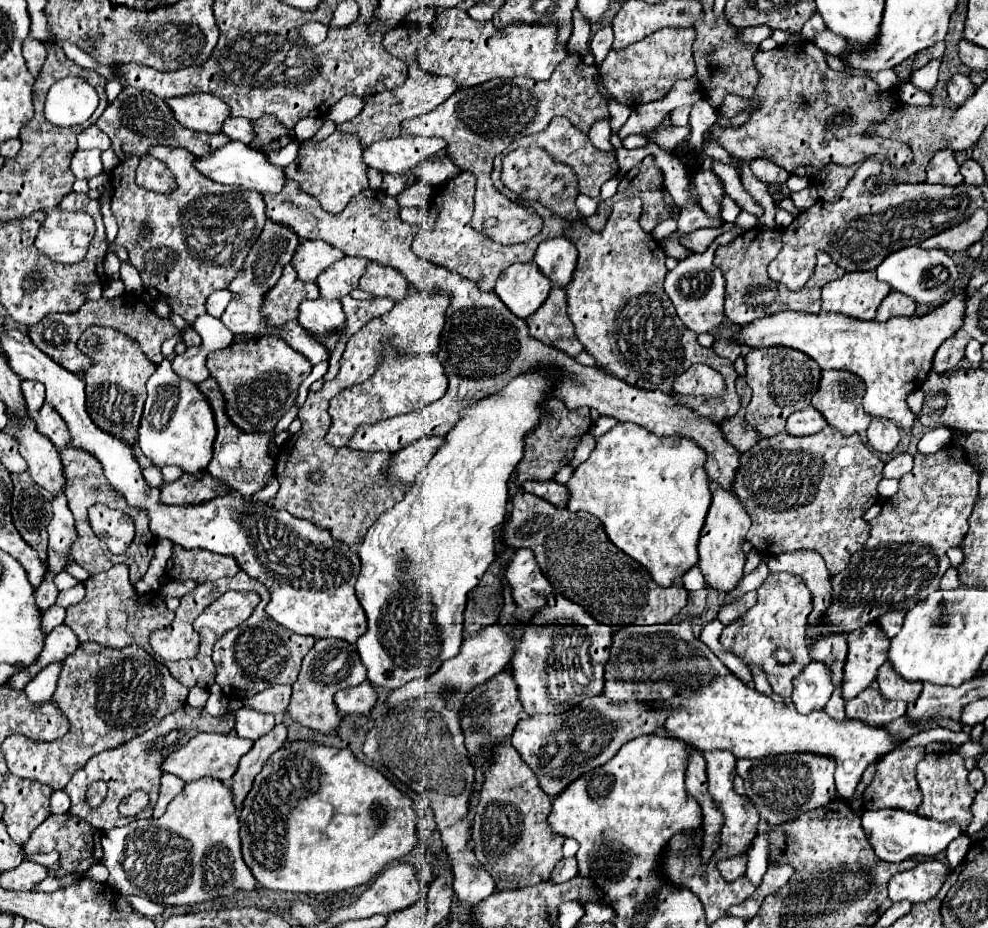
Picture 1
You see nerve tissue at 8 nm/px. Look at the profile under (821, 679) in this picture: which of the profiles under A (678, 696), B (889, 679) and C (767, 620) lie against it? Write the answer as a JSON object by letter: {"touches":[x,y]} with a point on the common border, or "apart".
{"A":{"touches":[801,712]},"B":"apart","C":{"touches":[796,677]}}

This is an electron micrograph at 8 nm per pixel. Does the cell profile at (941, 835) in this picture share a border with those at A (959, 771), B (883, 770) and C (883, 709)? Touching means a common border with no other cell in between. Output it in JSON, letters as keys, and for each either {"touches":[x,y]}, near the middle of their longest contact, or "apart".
{"A":{"touches":[941,821]},"B":{"touches":[891,807]},"C":"apart"}

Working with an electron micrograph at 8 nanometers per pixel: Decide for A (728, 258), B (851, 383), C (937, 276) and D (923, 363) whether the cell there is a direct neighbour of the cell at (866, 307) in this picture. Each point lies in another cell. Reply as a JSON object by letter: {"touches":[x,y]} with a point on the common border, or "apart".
{"A":{"touches":[824,285]},"B":"apart","C":{"touches":[881,280]},"D":{"touches":[847,316]}}

